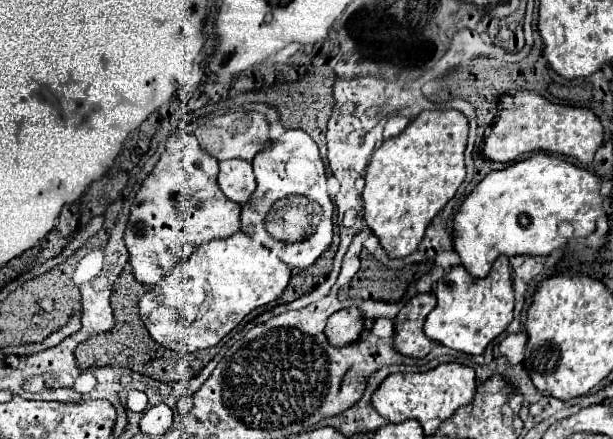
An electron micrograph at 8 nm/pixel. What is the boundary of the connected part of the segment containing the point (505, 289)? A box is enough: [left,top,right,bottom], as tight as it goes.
[425,256,513,354]

